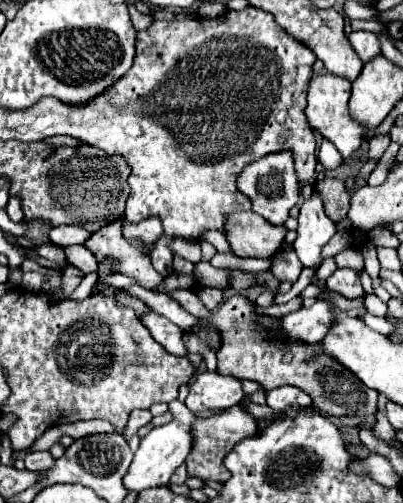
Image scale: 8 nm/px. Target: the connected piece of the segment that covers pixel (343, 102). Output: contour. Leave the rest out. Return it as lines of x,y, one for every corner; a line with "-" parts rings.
321,74
315,76
309,84
309,94
307,94
307,122
313,130
317,130
325,140
333,142
335,148
341,152
343,158
349,158
355,150
359,150
363,136
365,136
365,126
359,122
353,122
349,118
349,94
351,94
351,82
347,78
339,78
333,74

